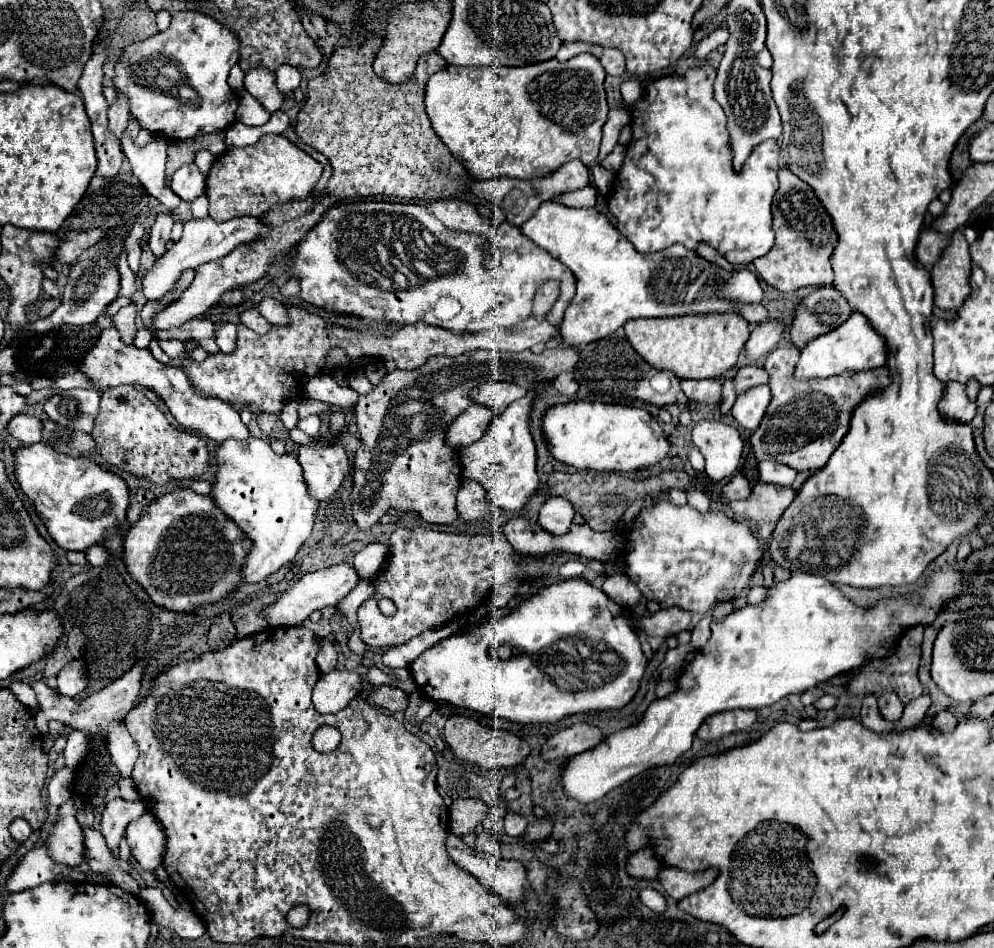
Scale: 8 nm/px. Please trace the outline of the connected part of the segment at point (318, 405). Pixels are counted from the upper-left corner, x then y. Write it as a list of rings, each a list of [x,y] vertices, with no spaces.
[[[314,399],[303,400],[298,408],[299,419],[308,415],[319,415],[323,412],[329,413],[331,407],[329,404]]]

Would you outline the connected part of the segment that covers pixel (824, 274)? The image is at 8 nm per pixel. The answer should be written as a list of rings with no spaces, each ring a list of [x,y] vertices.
[[[782,167],[778,171],[780,187],[774,195],[772,229],[776,233],[776,243],[772,249],[754,261],[758,275],[778,291],[796,291],[800,287],[820,287],[832,285],[834,273],[830,267],[830,255],[836,247],[836,231],[822,203],[816,199],[814,191],[802,183],[790,169]]]

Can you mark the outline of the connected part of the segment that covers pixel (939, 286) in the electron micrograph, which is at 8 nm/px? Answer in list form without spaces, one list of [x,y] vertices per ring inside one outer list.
[[[956,231],[952,235],[950,247],[942,253],[942,257],[934,263],[932,269],[936,307],[946,311],[960,311],[960,307],[968,301],[968,295],[972,295],[970,275],[970,245],[964,235]]]

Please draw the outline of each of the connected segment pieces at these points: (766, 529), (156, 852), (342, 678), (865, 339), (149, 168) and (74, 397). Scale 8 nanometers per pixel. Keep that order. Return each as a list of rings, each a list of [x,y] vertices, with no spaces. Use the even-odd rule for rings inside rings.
[[[756,483],[748,499],[726,503],[726,511],[730,515],[736,515],[738,519],[748,519],[758,539],[762,543],[768,543],[766,539],[770,539],[776,521],[780,519],[780,515],[792,503],[794,497],[796,491],[792,487]]]
[[[144,813],[140,819],[132,821],[126,829],[126,841],[134,859],[146,869],[154,871],[162,865],[162,855],[166,849],[166,835],[160,821],[152,813]]]
[[[332,671],[320,675],[314,685],[314,707],[318,713],[336,713],[344,709],[360,691],[364,679],[358,673],[350,671]]]
[[[852,313],[850,319],[844,321],[840,327],[836,327],[834,331],[830,331],[826,335],[820,335],[820,337],[808,341],[800,349],[800,361],[796,365],[794,379],[796,381],[804,381],[804,379],[840,375],[842,371],[848,371],[848,369],[862,371],[862,369],[882,367],[882,365],[886,365],[884,355],[886,355],[884,339],[870,327],[870,323],[866,321],[864,315]]]
[[[128,131],[122,135],[122,151],[132,165],[132,173],[140,179],[144,189],[162,203],[164,209],[174,211],[180,205],[180,199],[166,185],[166,177],[164,177],[166,147],[168,147],[168,143],[164,139],[162,141],[154,139],[146,147],[136,147],[136,143],[130,139]]]
[[[94,389],[60,391],[44,403],[44,411],[52,421],[84,433],[92,433],[98,409],[100,393]]]

